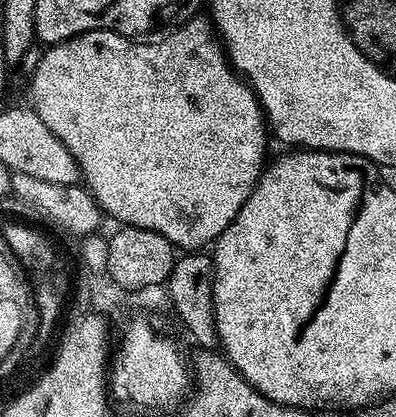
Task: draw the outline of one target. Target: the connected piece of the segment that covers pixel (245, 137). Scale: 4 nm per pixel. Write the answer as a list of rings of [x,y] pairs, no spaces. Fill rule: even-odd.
[[[196,18],[182,25],[181,28],[173,30],[169,36],[156,40],[153,44],[138,42],[134,50],[124,52],[124,43],[129,37],[114,32],[109,28],[95,28],[89,32],[77,32],[74,38],[64,40],[60,44],[54,44],[44,48],[41,61],[38,66],[30,72],[32,78],[32,111],[50,126],[50,130],[70,150],[70,154],[78,162],[80,174],[87,190],[91,192],[93,199],[100,205],[100,211],[120,220],[121,225],[134,228],[145,228],[162,234],[172,243],[177,250],[204,250],[207,249],[221,234],[230,226],[230,222],[242,210],[246,198],[256,188],[260,181],[260,173],[266,167],[264,160],[264,147],[270,141],[270,132],[266,127],[264,109],[260,106],[260,100],[248,85],[243,76],[236,71],[228,62],[228,53],[224,51],[223,43],[218,39],[214,31],[211,19]]]

